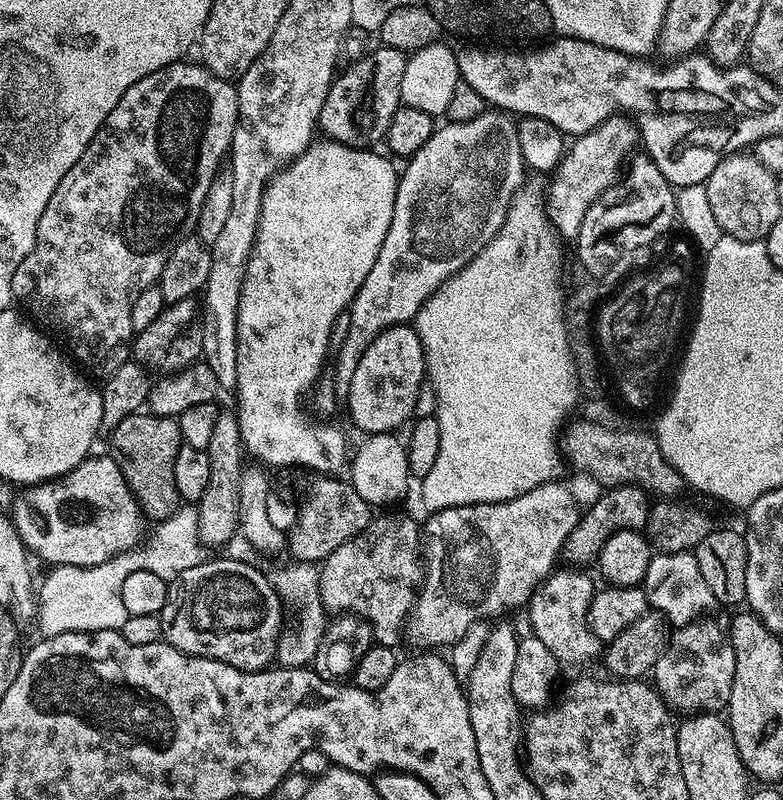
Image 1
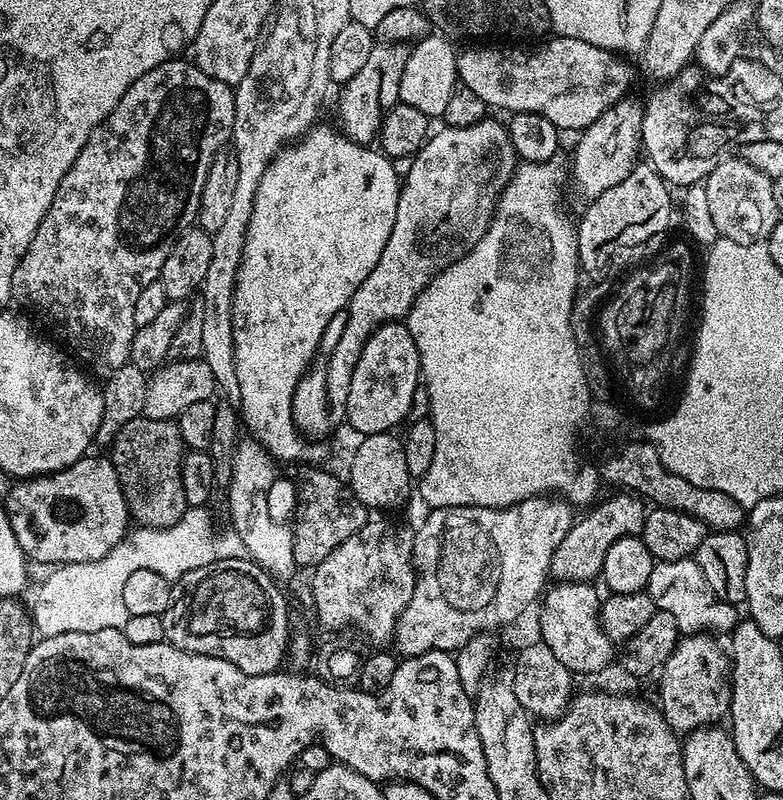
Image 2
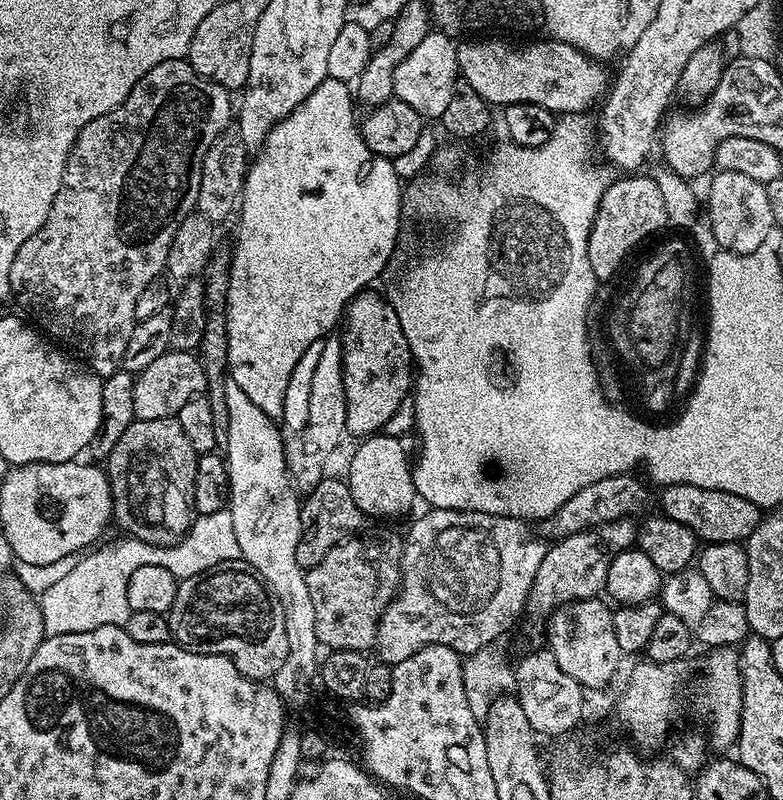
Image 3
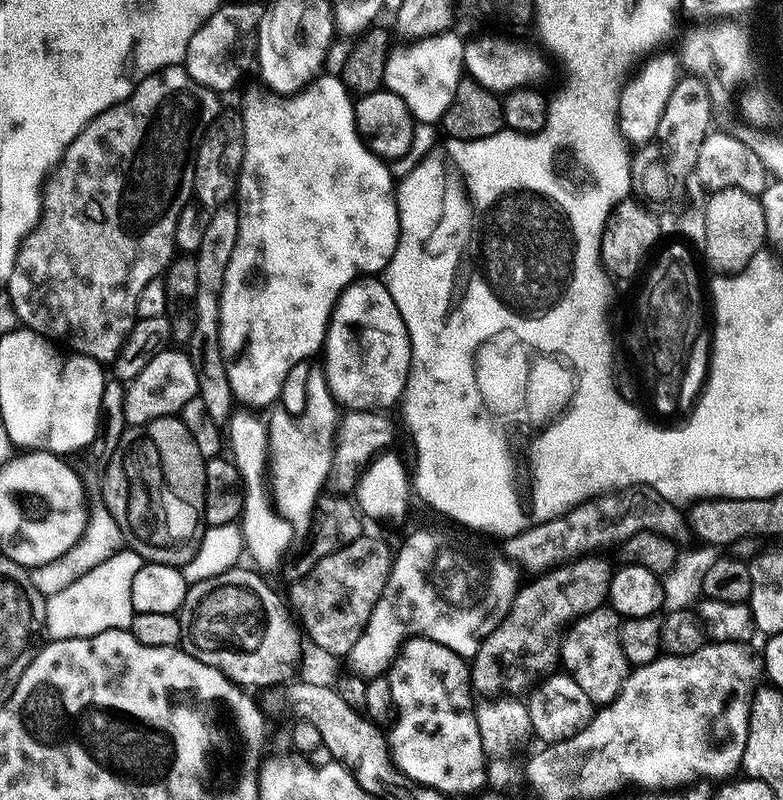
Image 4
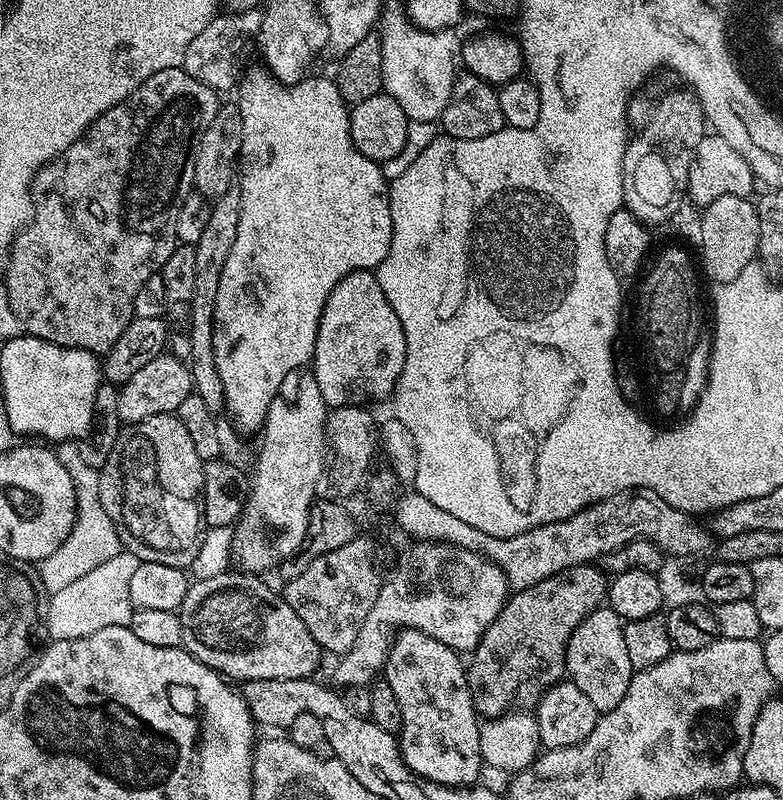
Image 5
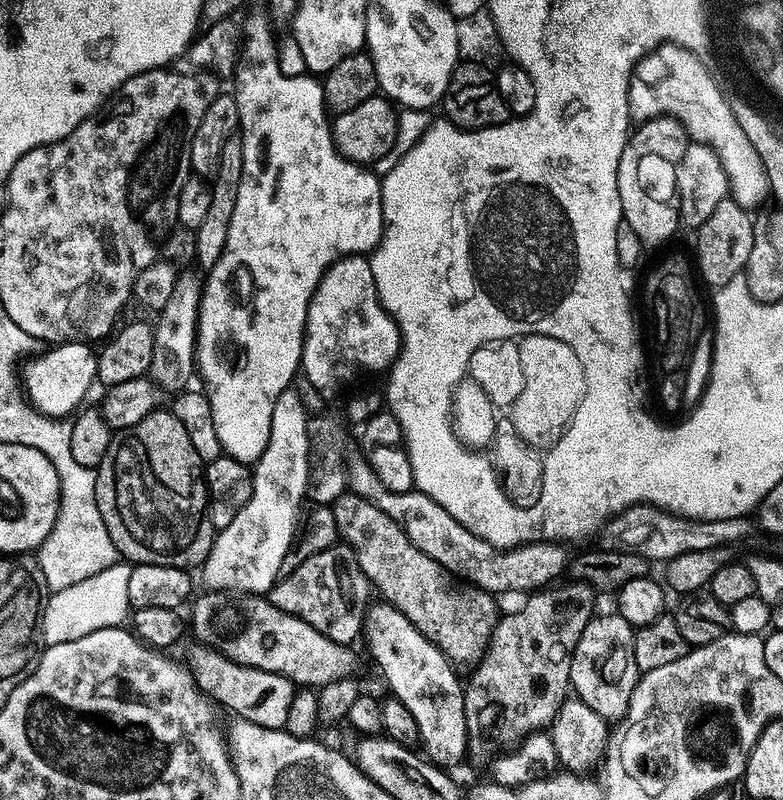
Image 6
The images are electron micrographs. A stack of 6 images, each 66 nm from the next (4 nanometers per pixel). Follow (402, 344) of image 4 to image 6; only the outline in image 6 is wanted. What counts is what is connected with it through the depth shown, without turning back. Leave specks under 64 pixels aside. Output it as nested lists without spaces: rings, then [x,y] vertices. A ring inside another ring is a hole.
[[[367,255],[344,256],[332,264],[308,303],[304,349],[300,355],[302,376],[320,396],[340,392],[363,372],[387,373],[400,353],[400,331],[380,305],[374,274]]]

